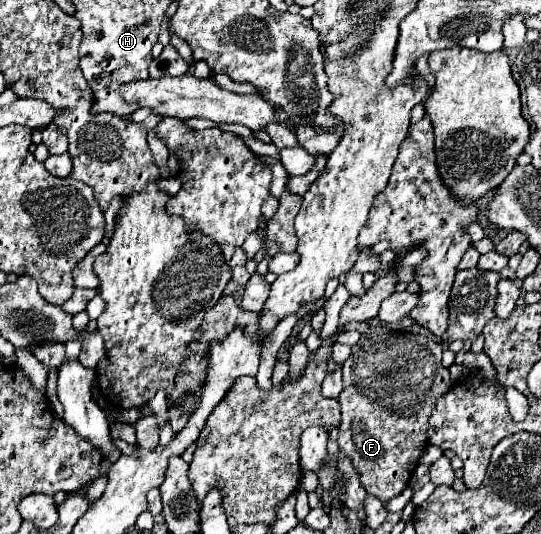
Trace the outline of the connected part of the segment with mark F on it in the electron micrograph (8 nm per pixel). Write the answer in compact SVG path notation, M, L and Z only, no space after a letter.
M372 324L370 332L352 346L350 358L342 364L342 376L344 390L338 398L342 406L338 446L344 456L352 460L368 496L376 496L382 504L386 504L408 486L410 474L418 466L418 460L428 444L428 418L434 410L434 402L452 386L448 368L442 366L442 342L426 334L414 334L400 324Z

